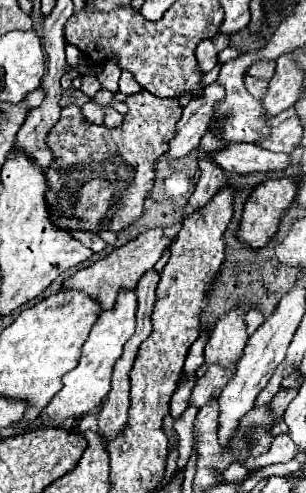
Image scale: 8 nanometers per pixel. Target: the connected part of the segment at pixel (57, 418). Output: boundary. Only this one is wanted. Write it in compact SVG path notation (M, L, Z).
M121 291L113 309L103 311L83 345L81 359L73 371L65 375L63 389L41 411L37 427L63 427L69 417L79 417L95 409L111 389L111 371L119 359L125 341L135 333L135 291Z

